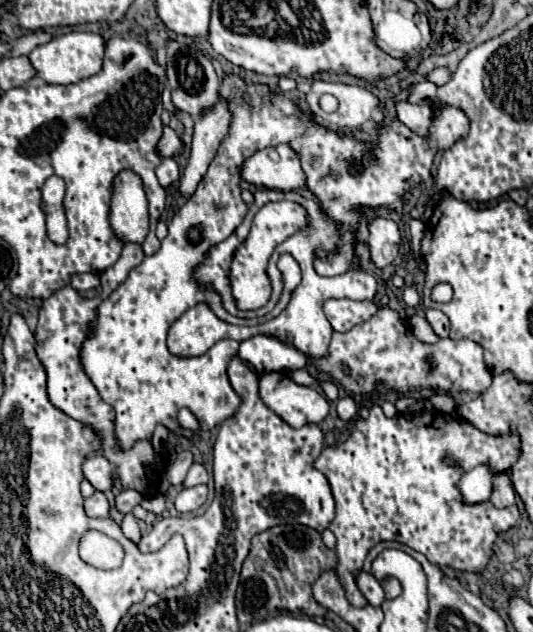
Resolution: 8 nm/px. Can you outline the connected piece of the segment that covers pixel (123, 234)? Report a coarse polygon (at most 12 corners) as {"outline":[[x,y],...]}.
{"outline":[[122,170],[110,188],[110,223],[126,244],[148,234],[140,176]]}

